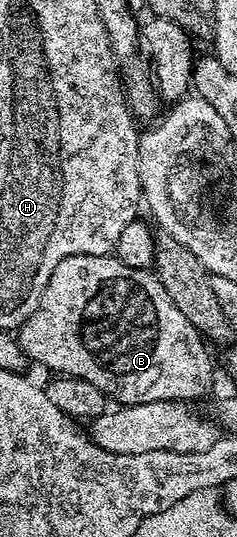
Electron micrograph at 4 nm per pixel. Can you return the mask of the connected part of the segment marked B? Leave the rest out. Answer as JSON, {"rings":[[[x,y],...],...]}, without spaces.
{"rings":[[[71,255],[63,259],[51,271],[47,287],[41,292],[41,298],[29,312],[24,323],[16,330],[17,342],[21,345],[21,350],[25,352],[26,358],[30,362],[38,361],[45,369],[53,369],[54,374],[67,377],[81,377],[87,383],[95,383],[99,391],[103,391],[106,398],[117,400],[118,406],[142,405],[143,403],[155,403],[156,401],[183,401],[193,403],[196,397],[201,397],[213,385],[213,361],[209,358],[209,353],[205,350],[206,342],[203,340],[197,328],[190,323],[187,315],[171,303],[167,291],[163,291],[161,280],[157,278],[156,272],[149,269],[136,269],[127,267],[116,255]]]}

